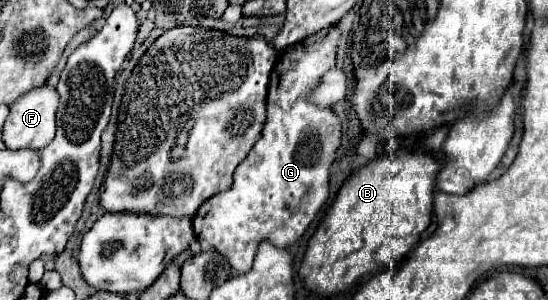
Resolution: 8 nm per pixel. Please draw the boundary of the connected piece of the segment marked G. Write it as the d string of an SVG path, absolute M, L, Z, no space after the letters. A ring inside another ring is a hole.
M331 25L291 47L287 47L271 71L269 79L269 97L267 97L267 123L263 127L261 139L255 143L251 153L233 173L233 185L209 201L205 201L197 215L193 217L195 237L205 239L209 247L227 257L233 273L245 273L253 265L253 257L259 241L269 239L273 245L289 247L293 245L315 219L317 211L329 197L329 167L335 161L335 153L341 145L341 119L331 107L321 107L309 101L309 93L319 85L323 73L335 69L337 61L337 41L341 29Z

